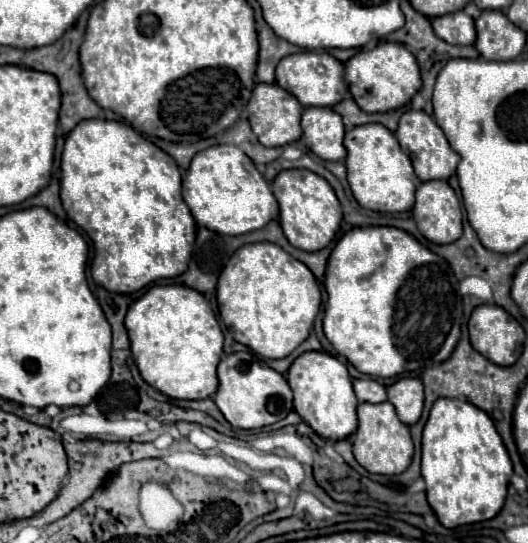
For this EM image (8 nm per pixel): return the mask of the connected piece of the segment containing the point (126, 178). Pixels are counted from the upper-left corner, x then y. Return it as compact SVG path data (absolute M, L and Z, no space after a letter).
M98 118L78 122L64 142L60 200L68 218L90 236L94 244L90 272L94 282L106 290L132 294L160 278L176 278L186 270L196 238L196 222L182 200L178 166L172 156L162 152L132 126Z

